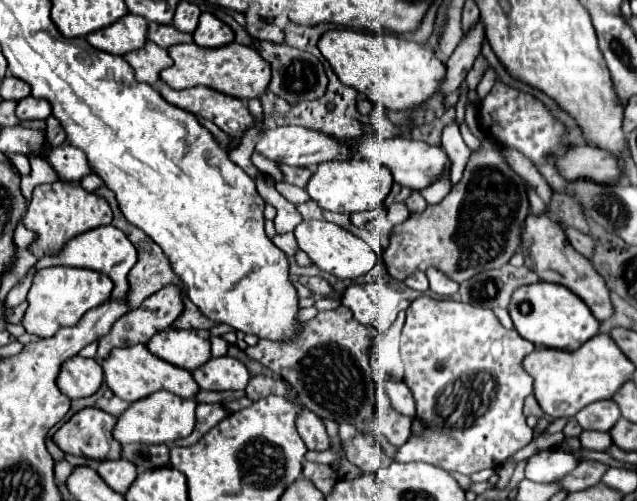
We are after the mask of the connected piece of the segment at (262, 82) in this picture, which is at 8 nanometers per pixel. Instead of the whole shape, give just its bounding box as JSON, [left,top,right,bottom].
[160,42,270,100]

